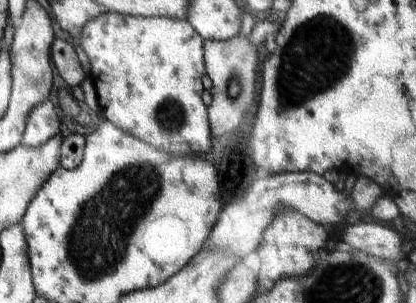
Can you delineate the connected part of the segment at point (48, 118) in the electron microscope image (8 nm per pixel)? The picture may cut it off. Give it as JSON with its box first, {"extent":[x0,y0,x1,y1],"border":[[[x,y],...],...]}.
{"extent":[22,99,60,148],"border":[[[48,99],[41,102],[41,105],[31,110],[22,135],[22,144],[32,148],[43,145],[50,137],[59,134],[60,124],[53,103]]]}

